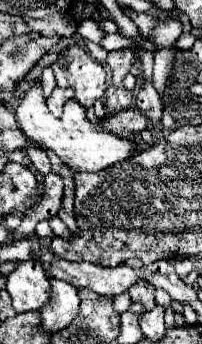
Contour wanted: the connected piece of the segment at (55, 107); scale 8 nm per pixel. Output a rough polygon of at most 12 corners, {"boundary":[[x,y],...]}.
{"boundary":[[73,89],[63,97],[57,99],[57,95],[47,99],[49,111],[55,117],[61,117],[65,101],[73,97]]}

